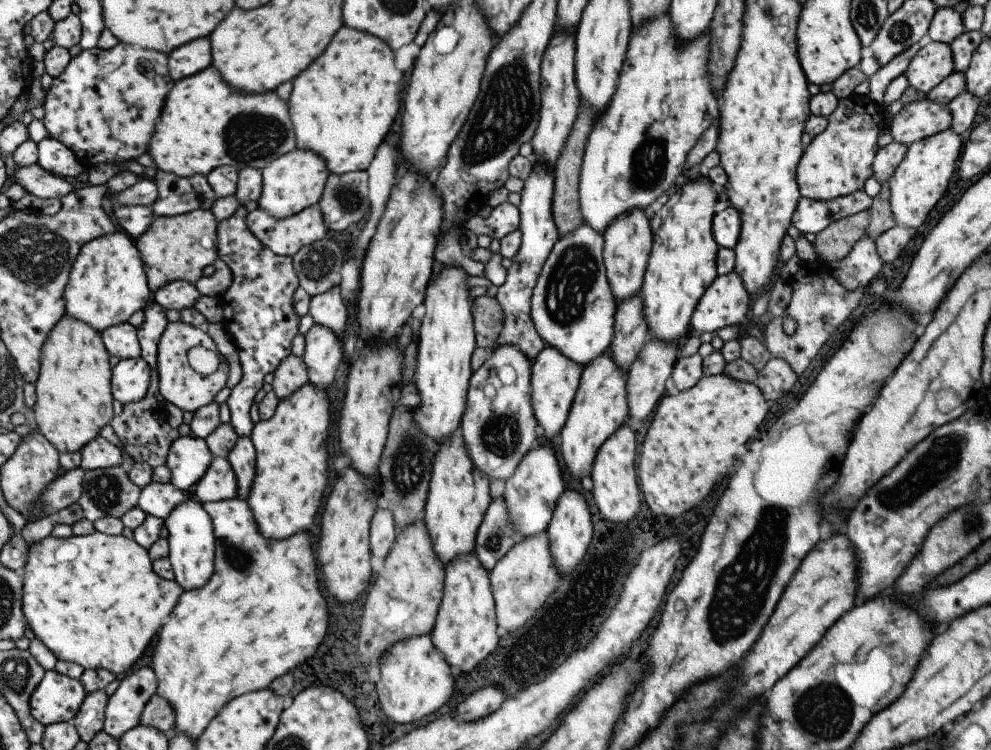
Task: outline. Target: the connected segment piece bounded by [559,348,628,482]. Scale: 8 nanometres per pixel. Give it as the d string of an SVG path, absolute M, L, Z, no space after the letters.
M608 348L605 352L596 356L582 367L574 399L572 400L566 421L559 431L559 438L561 438L559 454L561 454L561 458L563 458L563 462L571 476L581 478L582 482L583 475L589 476L598 446L601 446L601 443L624 423L623 418L628 416L626 396L625 372L614 363L614 360L610 357Z

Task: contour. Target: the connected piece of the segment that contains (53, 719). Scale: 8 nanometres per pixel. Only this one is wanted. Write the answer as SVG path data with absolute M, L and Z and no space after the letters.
M57 669L47 671L31 697L31 712L46 727L73 719L86 698L83 689L79 679L72 679Z

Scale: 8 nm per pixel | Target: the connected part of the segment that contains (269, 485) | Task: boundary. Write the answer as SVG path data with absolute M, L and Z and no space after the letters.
M305 383L287 398L278 399L273 416L253 425L249 440L255 449L254 477L245 498L259 532L273 538L287 538L299 530L307 530L319 508L325 484L327 484L327 446L325 436L329 428L329 401L325 388Z

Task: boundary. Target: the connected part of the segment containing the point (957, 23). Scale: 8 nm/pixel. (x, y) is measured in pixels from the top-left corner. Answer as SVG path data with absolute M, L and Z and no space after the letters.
M939 7L928 26L927 35L931 41L949 44L964 31L961 14L953 7Z

